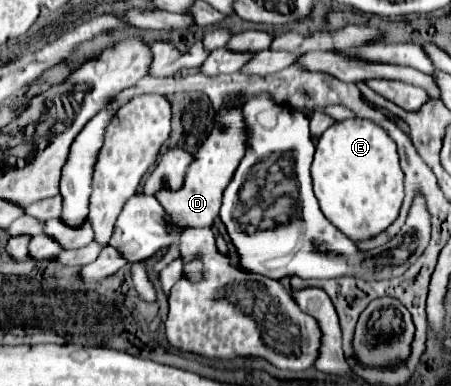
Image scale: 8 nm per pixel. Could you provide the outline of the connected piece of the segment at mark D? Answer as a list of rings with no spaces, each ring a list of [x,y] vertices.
[[[239,105],[223,111],[215,119],[219,119],[225,125],[225,129],[223,131],[213,129],[211,135],[203,141],[203,145],[197,151],[191,167],[187,169],[185,185],[179,191],[159,191],[155,195],[159,199],[159,203],[165,207],[165,211],[167,211],[167,219],[173,221],[179,227],[213,225],[215,217],[219,215],[221,195],[223,195],[225,187],[229,185],[241,157],[245,155],[247,137],[245,137],[245,131],[243,131],[243,119],[241,119]]]

